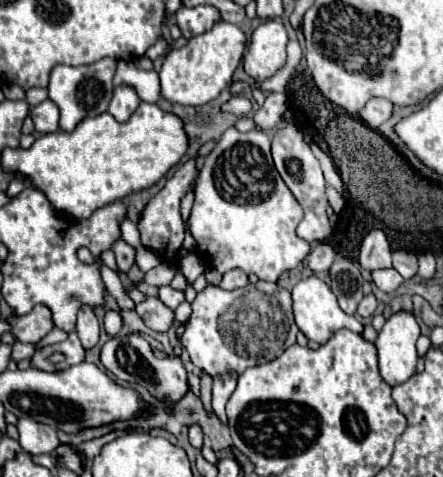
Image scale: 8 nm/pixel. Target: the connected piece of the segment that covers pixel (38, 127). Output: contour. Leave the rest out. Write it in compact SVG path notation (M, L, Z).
M49 99L31 107L31 119L33 119L35 131L39 133L53 133L59 129L59 109Z

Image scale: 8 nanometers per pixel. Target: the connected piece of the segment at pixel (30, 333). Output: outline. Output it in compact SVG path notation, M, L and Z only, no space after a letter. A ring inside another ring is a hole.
M45 305L33 307L33 311L23 317L11 317L11 323L15 337L25 343L39 343L55 327L53 313Z

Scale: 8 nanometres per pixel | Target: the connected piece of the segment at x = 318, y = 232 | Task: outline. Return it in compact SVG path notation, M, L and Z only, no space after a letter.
M287 125L279 131L275 131L273 141L271 141L271 153L273 153L273 161L275 161L275 167L281 175L281 179L285 181L285 185L289 187L289 191L293 193L293 197L297 199L297 203L303 207L303 213L305 213L297 227L297 235L301 239L305 239L307 243L325 241L331 235L329 219L325 215L325 211L327 211L325 177L323 177L317 157L311 153L309 145L303 141L303 133L295 125Z

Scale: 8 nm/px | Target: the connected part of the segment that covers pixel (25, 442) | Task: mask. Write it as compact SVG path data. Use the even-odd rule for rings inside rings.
M21 417L17 421L19 445L25 453L51 453L57 445L57 431L45 423L33 421L29 417Z

